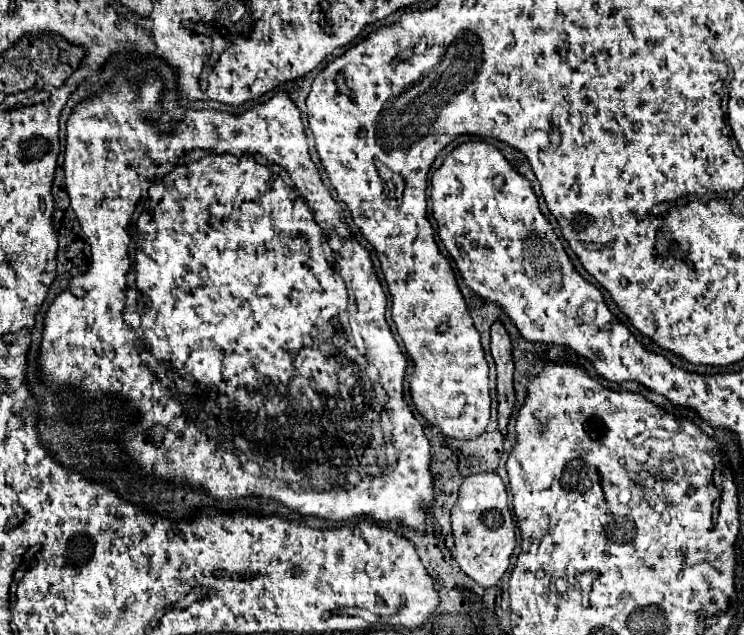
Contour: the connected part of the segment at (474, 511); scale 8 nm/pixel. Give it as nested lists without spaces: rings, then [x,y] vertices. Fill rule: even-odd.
[[[496,472],[468,476],[458,492],[458,500],[450,512],[452,536],[456,544],[456,562],[464,574],[480,586],[494,586],[510,566],[510,556],[516,548],[514,522],[508,508],[508,494],[502,478]]]

